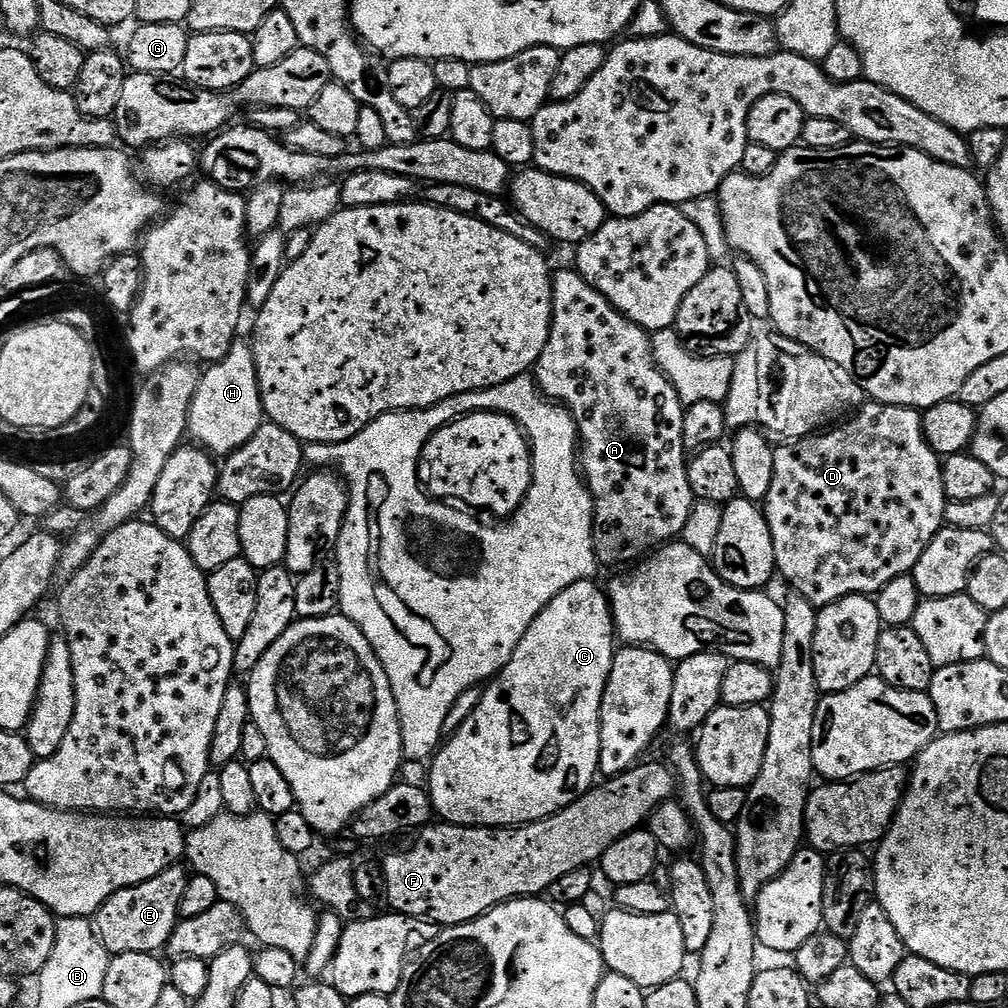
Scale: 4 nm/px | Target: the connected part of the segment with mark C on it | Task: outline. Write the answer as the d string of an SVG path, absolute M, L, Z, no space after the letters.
M595 579L574 582L574 586L562 590L562 594L558 594L558 598L551 600L546 610L542 610L542 614L534 618L530 630L526 630L522 642L518 642L518 650L514 650L510 662L506 662L501 672L484 688L484 697L478 710L474 710L474 714L470 714L470 718L466 718L466 722L458 726L453 736L447 737L441 743L436 755L432 757L432 769L428 772L426 787L428 797L432 799L432 811L443 823L461 824L463 828L510 828L533 824L535 820L545 820L547 816L561 812L563 808L587 794L597 783L600 770L600 707L606 682L610 678L612 659L618 651L618 637L608 593L596 583Z

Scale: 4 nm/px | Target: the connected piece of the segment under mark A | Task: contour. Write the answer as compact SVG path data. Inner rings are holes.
M575 270L569 272L557 271L552 278L552 325L550 326L550 338L546 338L546 346L538 358L534 369L536 385L540 391L548 397L567 408L568 413L574 418L576 428L580 432L580 447L578 449L578 463L582 469L585 484L588 485L592 501L594 502L594 550L596 559L601 565L608 568L616 568L619 564L635 565L645 559L653 550L660 548L669 542L675 541L683 533L686 526L686 518L690 518L694 497L690 490L690 478L688 477L688 461L684 446L684 413L686 405L680 400L678 390L672 381L664 375L664 371L656 365L656 359L652 353L652 336L642 326L630 322L590 282L580 277Z

